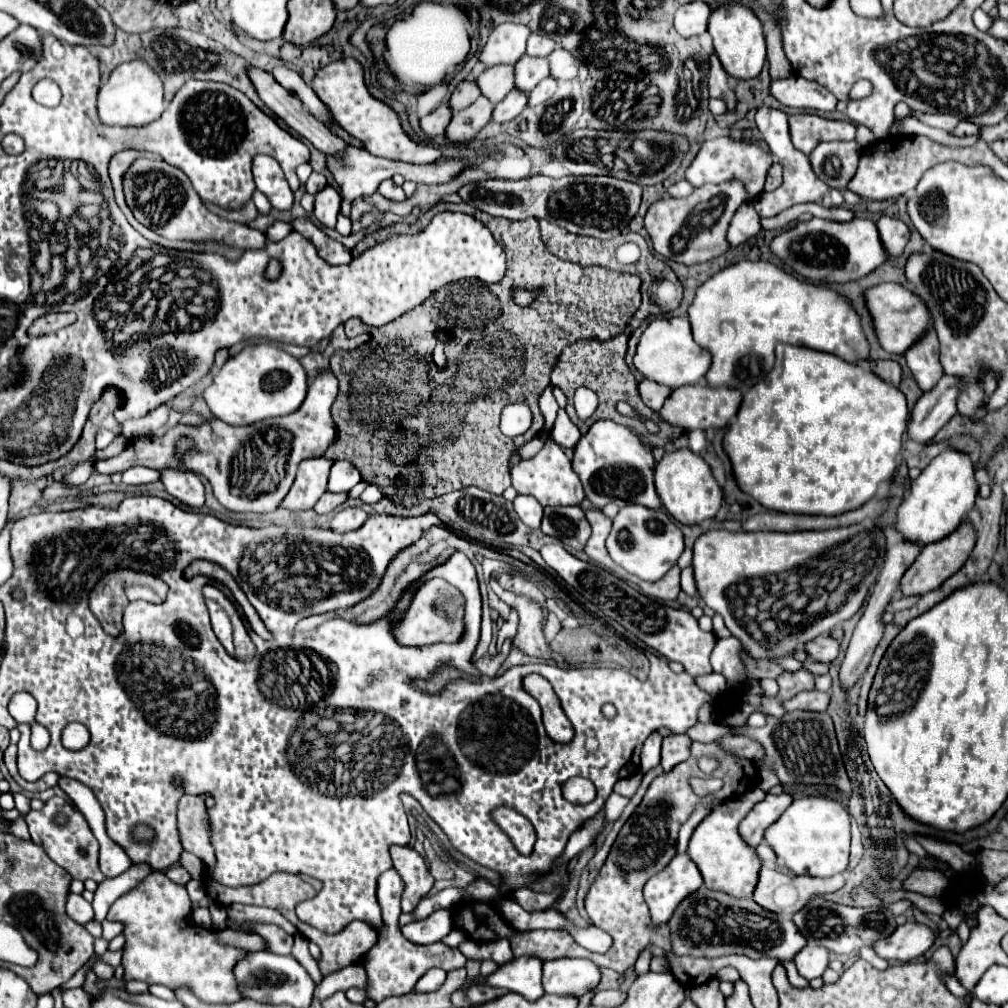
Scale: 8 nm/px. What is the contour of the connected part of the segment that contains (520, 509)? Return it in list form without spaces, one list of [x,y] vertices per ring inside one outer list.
[[[517,495],[515,501],[515,511],[519,515],[519,519],[531,527],[531,529],[539,529],[541,525],[541,517],[543,517],[543,507],[537,503],[537,499],[533,499],[531,495]]]

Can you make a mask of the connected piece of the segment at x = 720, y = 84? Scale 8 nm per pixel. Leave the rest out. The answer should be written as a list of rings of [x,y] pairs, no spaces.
[[[711,51],[709,53],[709,63],[711,63],[711,69],[709,69],[709,93],[711,97],[719,97],[727,103],[727,109],[735,109],[735,93],[731,89],[731,83],[729,83],[729,77],[725,75],[717,55]]]

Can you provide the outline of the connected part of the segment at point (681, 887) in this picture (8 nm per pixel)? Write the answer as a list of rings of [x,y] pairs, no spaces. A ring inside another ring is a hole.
[[[675,855],[673,861],[645,885],[645,901],[651,909],[653,923],[669,921],[677,903],[681,903],[685,895],[691,895],[701,885],[703,877],[689,855]]]

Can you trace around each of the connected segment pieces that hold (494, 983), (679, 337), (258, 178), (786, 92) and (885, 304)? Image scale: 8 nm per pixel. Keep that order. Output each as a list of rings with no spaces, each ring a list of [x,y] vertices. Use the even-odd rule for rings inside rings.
[[[519,957],[511,959],[509,963],[501,965],[497,971],[493,971],[487,977],[473,977],[471,981],[463,983],[461,989],[467,993],[471,985],[489,985],[489,987],[503,987],[507,991],[523,995],[527,1001],[537,1001],[543,997],[541,987],[541,965],[543,961],[537,957]]]
[[[657,317],[655,321],[649,323],[649,327],[641,335],[637,343],[637,351],[633,355],[633,365],[645,379],[677,389],[683,385],[699,383],[711,365],[711,355],[709,351],[697,347],[697,343],[693,341],[689,319]]]
[[[257,155],[253,177],[257,189],[267,195],[267,199],[277,211],[289,211],[293,207],[293,191],[289,189],[289,183],[273,157]]]
[[[791,75],[787,79],[779,79],[771,83],[771,93],[777,101],[795,109],[815,109],[815,111],[833,111],[837,99],[821,87],[819,83],[801,79],[799,75]]]
[[[883,283],[865,289],[863,295],[867,301],[867,309],[873,321],[877,341],[887,353],[897,353],[897,355],[905,353],[931,327],[931,319],[925,303],[903,285]]]

